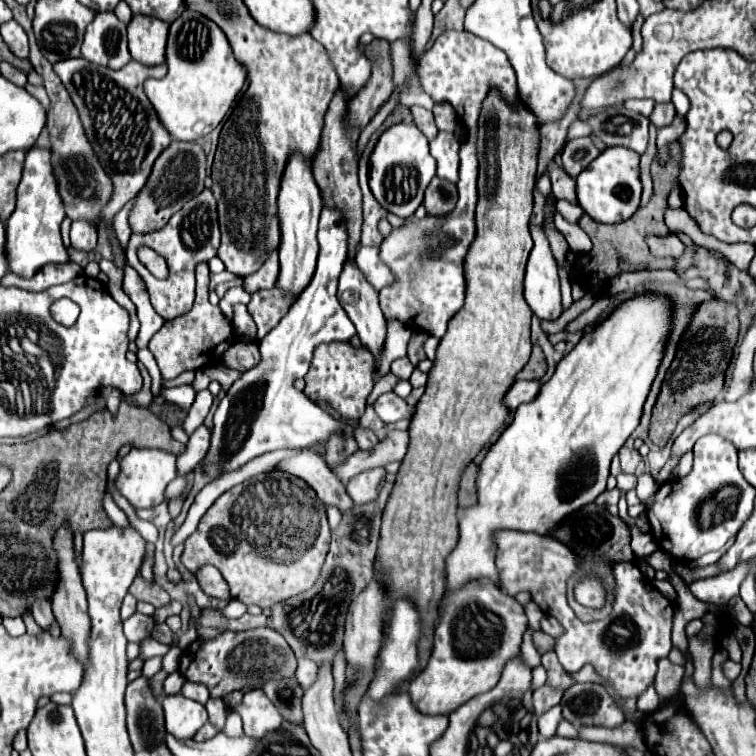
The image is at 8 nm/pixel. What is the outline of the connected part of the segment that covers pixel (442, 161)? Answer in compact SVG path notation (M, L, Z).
M438 131L436 139L430 141L430 155L438 163L438 177L448 179L452 183L458 181L458 149L460 143L454 133Z

